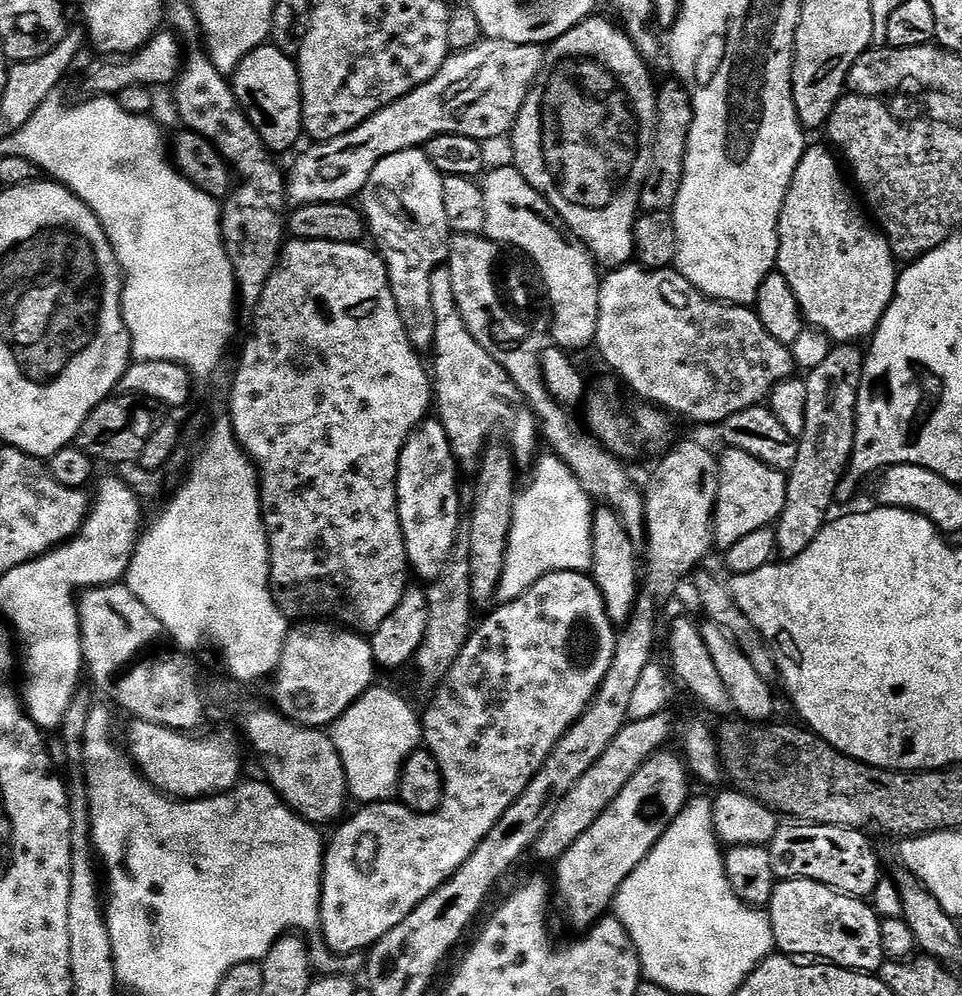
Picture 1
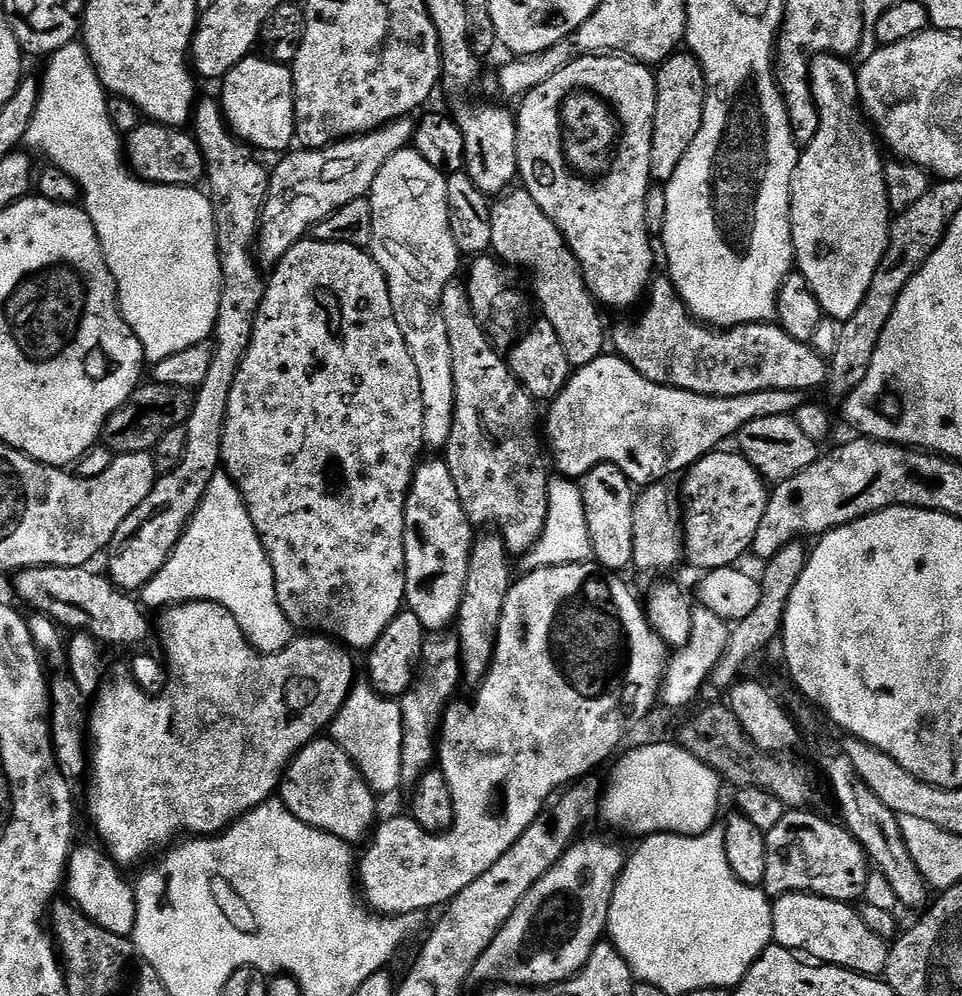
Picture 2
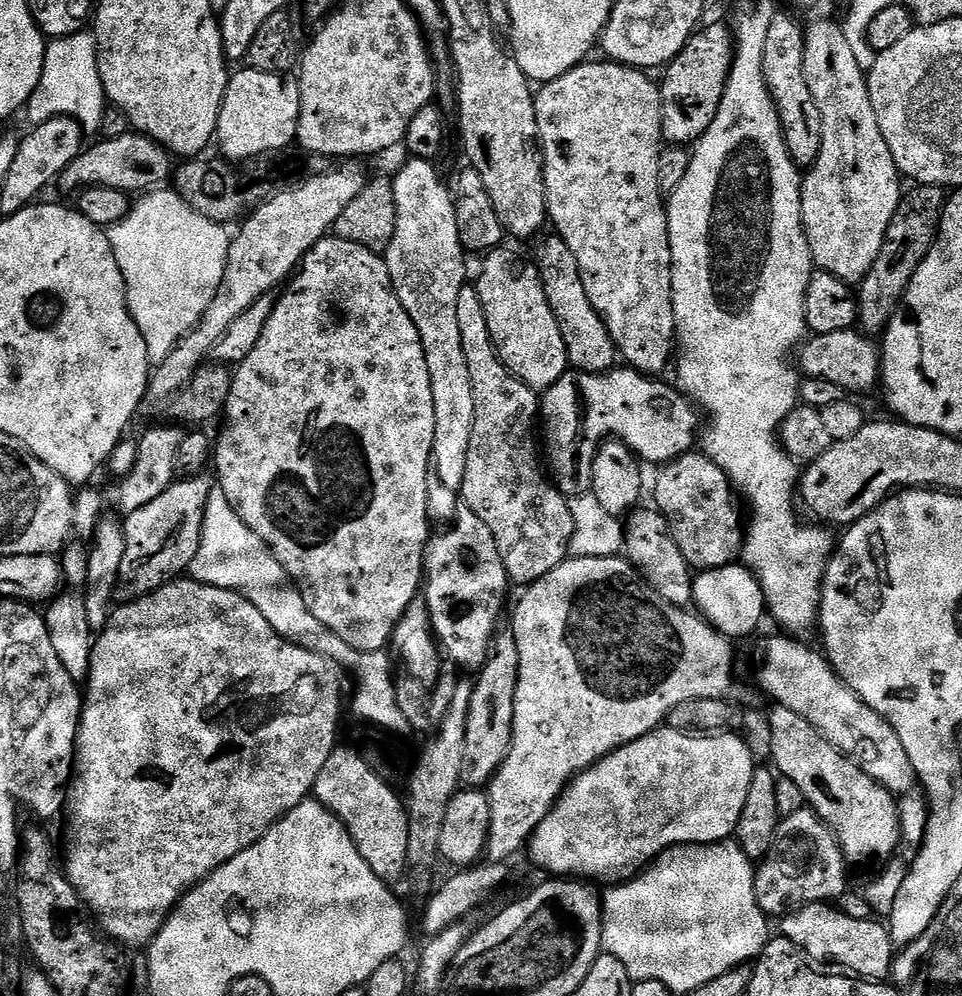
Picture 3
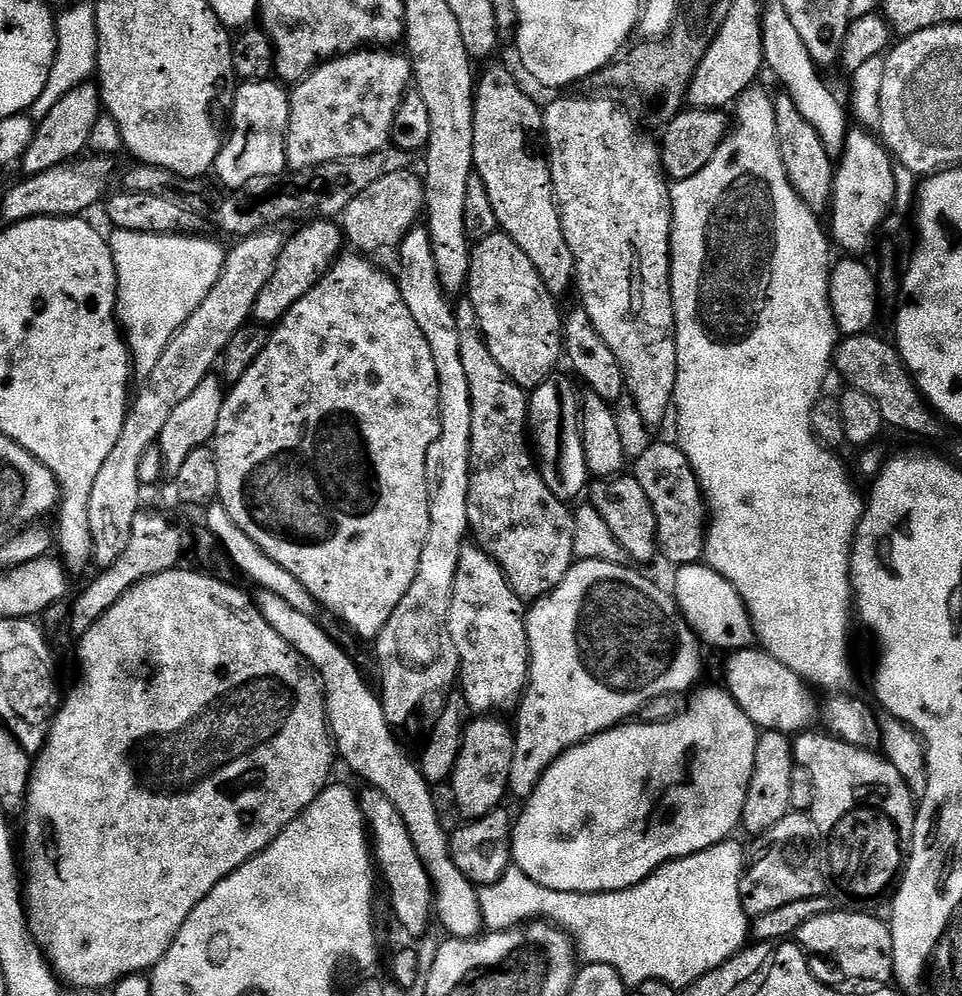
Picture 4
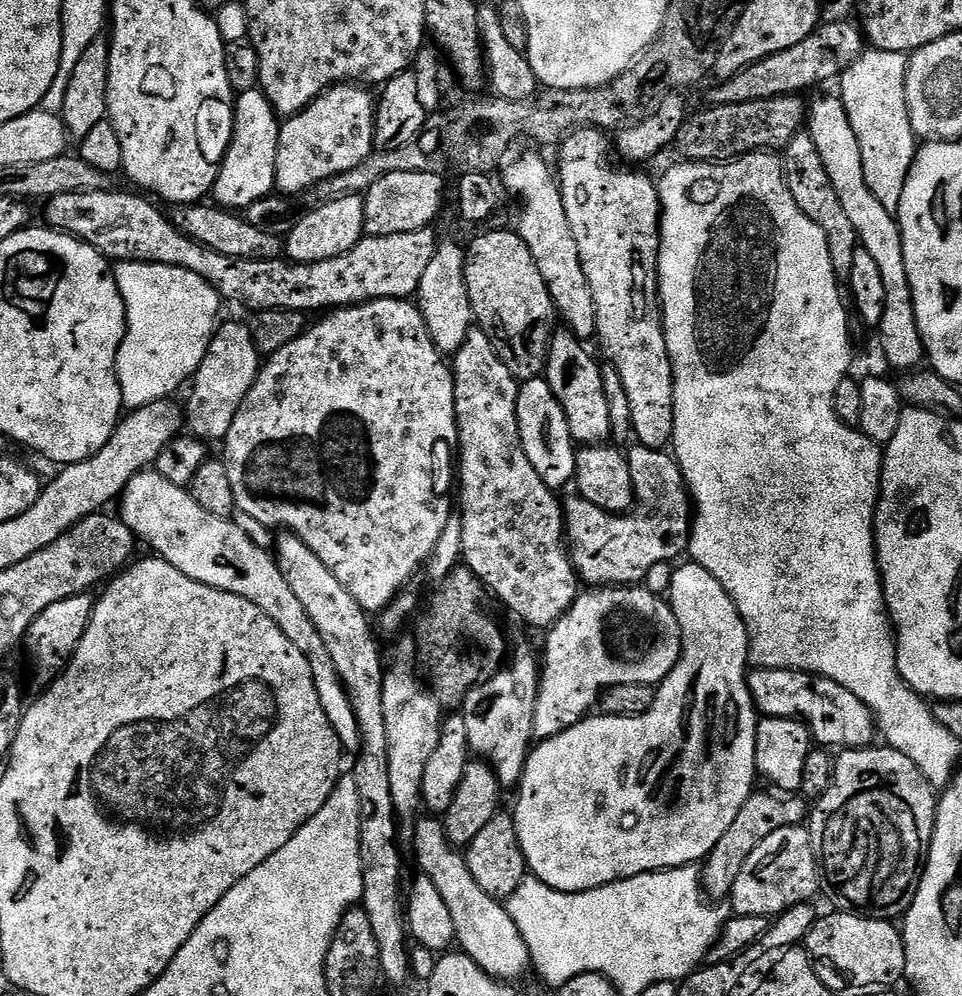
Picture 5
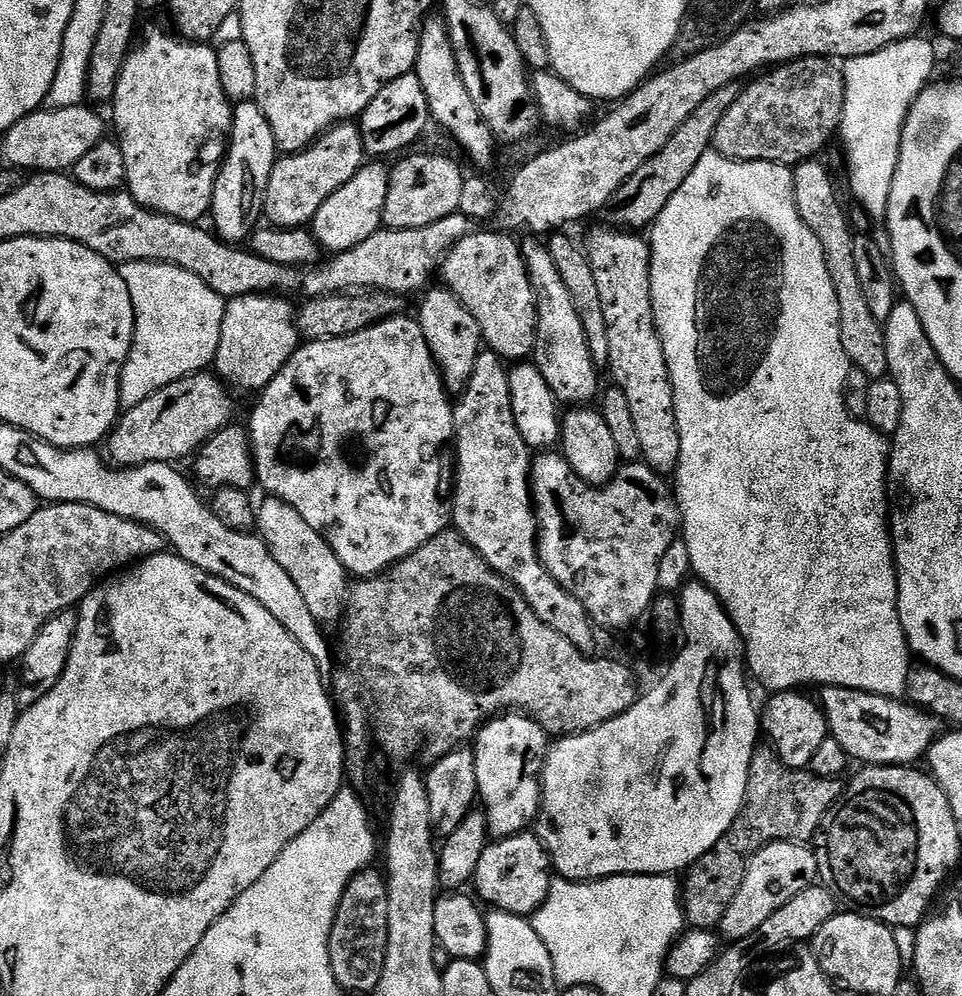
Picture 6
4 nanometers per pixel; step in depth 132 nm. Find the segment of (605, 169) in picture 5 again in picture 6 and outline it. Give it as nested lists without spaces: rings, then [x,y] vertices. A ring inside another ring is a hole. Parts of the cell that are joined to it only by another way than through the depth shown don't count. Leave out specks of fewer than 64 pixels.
[[[603,226],[586,244],[588,261],[598,282],[598,295],[602,298],[602,315],[606,318],[606,338],[610,338],[608,368],[615,387],[626,394],[630,402],[630,415],[638,429],[638,442],[642,442],[640,455],[643,463],[662,477],[673,475],[682,454],[682,438],[678,438],[678,422],[674,410],[674,390],[666,366],[660,335],[652,309],[650,274],[652,250],[643,235],[628,230],[613,230]]]

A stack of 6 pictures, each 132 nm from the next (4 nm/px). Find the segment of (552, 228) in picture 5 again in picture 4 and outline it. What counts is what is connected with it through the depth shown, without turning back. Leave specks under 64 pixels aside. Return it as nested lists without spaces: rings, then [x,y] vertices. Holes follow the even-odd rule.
[[[488,68],[478,76],[476,85],[476,101],[474,102],[474,162],[472,163],[475,175],[486,186],[486,194],[490,194],[490,204],[494,206],[494,214],[500,223],[499,231],[505,236],[509,236],[514,242],[518,242],[518,246],[522,246],[522,250],[526,250],[526,258],[530,258],[530,262],[534,262],[534,266],[538,270],[538,274],[542,278],[542,282],[546,286],[546,290],[550,290],[550,294],[557,298],[563,298],[569,291],[574,288],[576,279],[576,263],[574,262],[574,254],[570,250],[570,242],[566,242],[566,234],[562,230],[562,222],[560,221],[560,207],[556,204],[556,191],[552,189],[552,170],[548,167],[545,153],[542,151],[542,133],[544,131],[544,113],[541,105],[536,105],[526,93],[520,89],[520,84],[507,72],[504,68]]]

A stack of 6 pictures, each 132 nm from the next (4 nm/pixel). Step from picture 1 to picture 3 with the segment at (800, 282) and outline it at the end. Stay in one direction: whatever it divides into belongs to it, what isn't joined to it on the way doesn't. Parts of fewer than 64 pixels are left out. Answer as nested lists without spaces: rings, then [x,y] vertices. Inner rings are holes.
[[[839,23],[836,24],[812,24],[804,28],[804,61],[802,62],[804,81],[810,86],[810,95],[814,98],[814,106],[818,106],[818,114],[822,114],[822,146],[818,150],[818,158],[812,167],[803,173],[800,181],[800,197],[802,198],[802,222],[804,233],[810,246],[813,265],[821,272],[829,272],[845,283],[856,286],[864,279],[864,276],[874,266],[874,258],[878,258],[878,250],[882,250],[882,242],[886,238],[886,230],[890,230],[890,218],[894,218],[894,210],[898,210],[900,197],[902,195],[902,177],[896,168],[894,154],[890,154],[890,146],[886,146],[886,138],[882,138],[882,126],[878,126],[878,114],[874,114],[874,106],[870,102],[870,90],[868,89],[868,78],[858,66],[850,46],[846,43],[846,34]]]

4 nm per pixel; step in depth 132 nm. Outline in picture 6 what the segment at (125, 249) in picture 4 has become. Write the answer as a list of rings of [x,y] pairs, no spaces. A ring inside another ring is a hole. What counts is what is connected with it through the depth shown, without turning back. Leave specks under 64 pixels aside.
[[[134,262],[133,264],[119,265],[119,269],[120,276],[130,290],[130,298],[134,302],[134,314],[136,315],[136,329],[134,330],[134,338],[132,339],[132,349],[128,352],[128,357],[123,368],[120,369],[120,406],[121,409],[127,410],[138,406],[138,402],[142,402],[150,394],[157,392],[162,386],[170,386],[170,382],[181,380],[183,376],[190,376],[195,372],[205,371],[213,367],[216,359],[216,351],[218,350],[218,342],[222,334],[222,318],[224,317],[226,300],[225,297],[218,295],[214,290],[210,290],[210,286],[206,286],[206,282],[202,282],[202,278],[198,278],[178,266],[151,264],[150,262]]]

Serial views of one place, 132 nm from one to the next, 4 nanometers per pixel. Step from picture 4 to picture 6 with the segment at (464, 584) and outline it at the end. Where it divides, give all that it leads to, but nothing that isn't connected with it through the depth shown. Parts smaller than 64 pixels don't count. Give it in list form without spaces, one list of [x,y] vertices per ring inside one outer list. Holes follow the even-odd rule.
[[[515,710],[509,711],[507,714],[501,714],[488,721],[474,737],[474,751],[476,754],[476,773],[478,774],[478,800],[482,805],[482,811],[486,822],[488,823],[488,835],[492,840],[505,840],[511,836],[516,836],[519,832],[527,832],[536,823],[536,814],[540,811],[540,777],[544,770],[544,758],[550,747],[550,737],[545,732],[541,724],[537,724],[531,716],[523,715]]]

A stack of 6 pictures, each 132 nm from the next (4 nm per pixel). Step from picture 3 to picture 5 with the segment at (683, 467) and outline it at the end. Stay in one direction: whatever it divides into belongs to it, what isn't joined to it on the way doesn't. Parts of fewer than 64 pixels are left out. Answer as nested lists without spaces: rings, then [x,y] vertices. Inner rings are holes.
[[[639,446],[633,447],[633,452],[627,453],[628,465],[630,466],[630,478],[634,489],[634,507],[630,514],[617,514],[615,512],[607,512],[598,506],[594,506],[594,502],[586,502],[583,496],[572,494],[572,497],[567,501],[563,501],[562,507],[564,510],[564,531],[566,533],[567,543],[570,545],[570,555],[572,564],[576,568],[576,575],[581,581],[588,586],[636,586],[641,583],[640,580],[647,574],[651,568],[656,568],[659,564],[664,564],[667,560],[672,560],[675,556],[684,556],[688,550],[688,541],[692,539],[692,518],[694,515],[694,505],[688,494],[688,483],[684,480],[682,470],[678,466],[675,455],[669,454],[667,451],[659,448],[642,448]]]

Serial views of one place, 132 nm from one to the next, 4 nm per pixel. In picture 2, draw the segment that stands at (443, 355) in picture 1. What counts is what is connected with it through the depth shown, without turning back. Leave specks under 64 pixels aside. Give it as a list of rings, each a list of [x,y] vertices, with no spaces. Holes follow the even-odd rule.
[[[463,279],[451,280],[443,291],[442,316],[446,318],[446,328],[450,334],[456,386],[456,410],[446,449],[448,469],[454,478],[454,486],[458,486],[460,505],[464,507],[468,519],[473,522],[479,521],[478,519],[489,520],[496,527],[493,529],[503,538],[504,547],[513,557],[520,558],[542,538],[548,518],[550,460],[542,443],[541,425],[540,428],[536,425],[538,404],[522,387],[519,378],[509,368],[507,359],[485,332],[484,325],[472,308],[468,286]]]

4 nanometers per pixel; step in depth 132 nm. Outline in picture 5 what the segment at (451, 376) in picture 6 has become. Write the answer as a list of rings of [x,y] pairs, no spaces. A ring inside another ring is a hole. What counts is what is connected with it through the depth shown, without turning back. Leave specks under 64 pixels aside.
[[[441,239],[434,250],[434,258],[430,258],[426,271],[422,274],[422,282],[414,297],[422,318],[426,322],[426,330],[430,330],[430,338],[434,346],[442,354],[454,354],[466,342],[466,334],[474,326],[470,294],[466,290],[466,248],[462,243]]]

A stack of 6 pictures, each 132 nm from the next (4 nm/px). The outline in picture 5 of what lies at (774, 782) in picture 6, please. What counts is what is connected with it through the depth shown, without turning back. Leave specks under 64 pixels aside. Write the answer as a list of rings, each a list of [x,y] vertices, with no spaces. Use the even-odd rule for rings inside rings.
[[[779,790],[767,791],[753,791],[742,806],[742,810],[738,810],[738,818],[734,818],[730,830],[722,834],[722,838],[716,843],[712,853],[703,861],[702,887],[713,901],[727,901],[731,897],[734,882],[738,882],[738,874],[742,874],[742,866],[746,866],[746,858],[750,858],[750,854],[754,854],[757,846],[766,838],[770,838],[774,830],[803,825],[809,815],[810,804],[803,795],[789,794]]]

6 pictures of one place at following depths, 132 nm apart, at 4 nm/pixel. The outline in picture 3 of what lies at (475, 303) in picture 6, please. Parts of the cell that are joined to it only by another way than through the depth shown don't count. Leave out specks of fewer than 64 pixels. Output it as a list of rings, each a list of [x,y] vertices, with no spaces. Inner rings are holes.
[[[508,246],[495,248],[493,252],[487,253],[480,264],[480,273],[476,276],[474,287],[478,298],[482,298],[482,310],[486,310],[486,326],[490,326],[490,338],[496,347],[496,353],[499,354],[501,362],[515,374],[526,386],[530,386],[533,392],[543,394],[558,378],[562,378],[564,373],[569,371],[570,365],[568,355],[566,354],[566,342],[562,342],[562,330],[558,330],[558,318],[554,318],[554,310],[550,310],[550,302],[546,302],[546,294],[542,286],[542,278],[538,274],[535,263],[531,259],[523,260],[516,252],[511,252]]]

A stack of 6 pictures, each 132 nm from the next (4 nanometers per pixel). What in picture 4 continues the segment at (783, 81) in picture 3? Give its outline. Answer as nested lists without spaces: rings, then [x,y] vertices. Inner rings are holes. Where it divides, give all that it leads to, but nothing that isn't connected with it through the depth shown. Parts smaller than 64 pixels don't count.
[[[786,94],[775,97],[776,105],[776,129],[778,130],[778,150],[782,154],[782,166],[790,178],[790,186],[810,206],[810,210],[817,214],[824,214],[831,209],[832,191],[834,190],[834,178],[837,165],[834,157],[828,153],[826,146],[822,146],[822,138],[818,138],[818,130],[802,118],[802,110],[794,106],[794,98]]]

